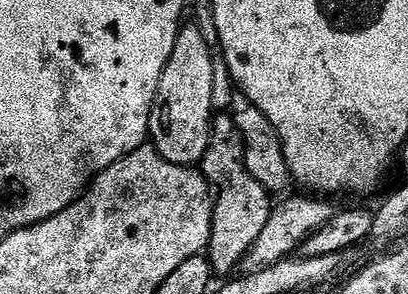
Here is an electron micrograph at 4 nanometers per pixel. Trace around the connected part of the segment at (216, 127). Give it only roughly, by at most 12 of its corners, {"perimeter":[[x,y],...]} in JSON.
{"perimeter":[[214,117],[199,169],[217,189],[207,257],[232,275],[275,202],[243,136]]}

